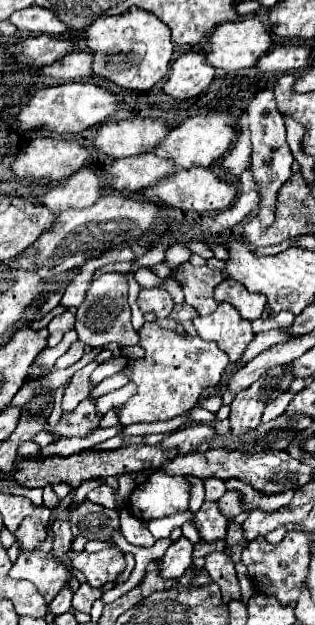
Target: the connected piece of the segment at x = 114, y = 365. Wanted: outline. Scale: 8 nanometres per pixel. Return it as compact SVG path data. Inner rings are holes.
M111 357L111 359L107 359L107 361L103 361L103 363L99 363L97 365L97 369L93 371L93 375L91 375L91 381L93 381L93 385L99 385L103 379L107 379L107 377L111 377L111 375L115 375L115 373L119 373L121 369L123 369L123 365L127 365L127 359L125 357Z

